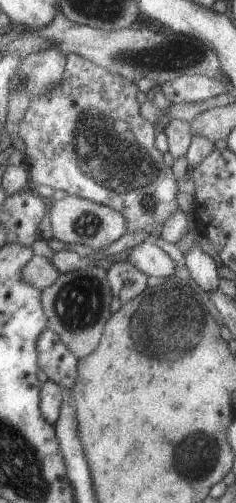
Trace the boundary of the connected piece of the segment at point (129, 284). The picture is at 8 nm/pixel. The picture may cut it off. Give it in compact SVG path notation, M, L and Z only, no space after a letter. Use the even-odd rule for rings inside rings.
M129 260L114 263L108 270L108 280L115 297L123 303L133 300L148 286L148 275Z

